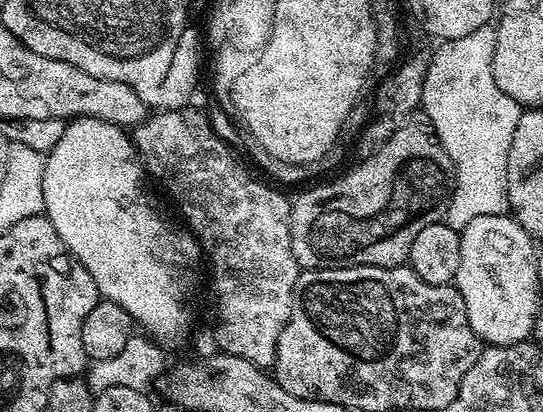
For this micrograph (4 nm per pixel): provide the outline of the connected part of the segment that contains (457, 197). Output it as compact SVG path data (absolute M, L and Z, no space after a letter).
M487 25L476 29L472 33L468 33L465 37L456 37L455 39L447 39L437 44L438 48L432 51L430 55L430 64L428 65L428 73L424 77L424 93L420 104L421 110L430 118L430 123L434 126L434 132L438 134L438 140L444 145L444 149L448 153L448 157L454 166L454 191L450 198L448 209L446 210L445 223L450 228L456 228L461 231L468 225L468 221L475 220L476 217L498 216L509 212L508 199L508 145L512 145L512 133L516 133L516 121L520 121L523 108L515 99L508 97L508 93L504 93L500 89L500 85L496 85L496 77L492 73L492 57L496 53L496 33L494 27Z

